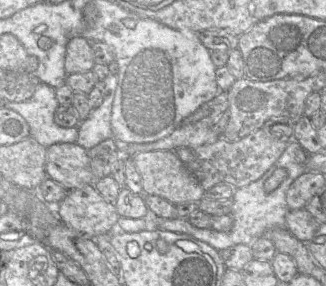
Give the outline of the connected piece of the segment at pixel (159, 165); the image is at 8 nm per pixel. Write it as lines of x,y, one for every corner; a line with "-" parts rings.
173,150
138,152
132,156
142,179
141,195
156,195
172,204
198,202
204,189

